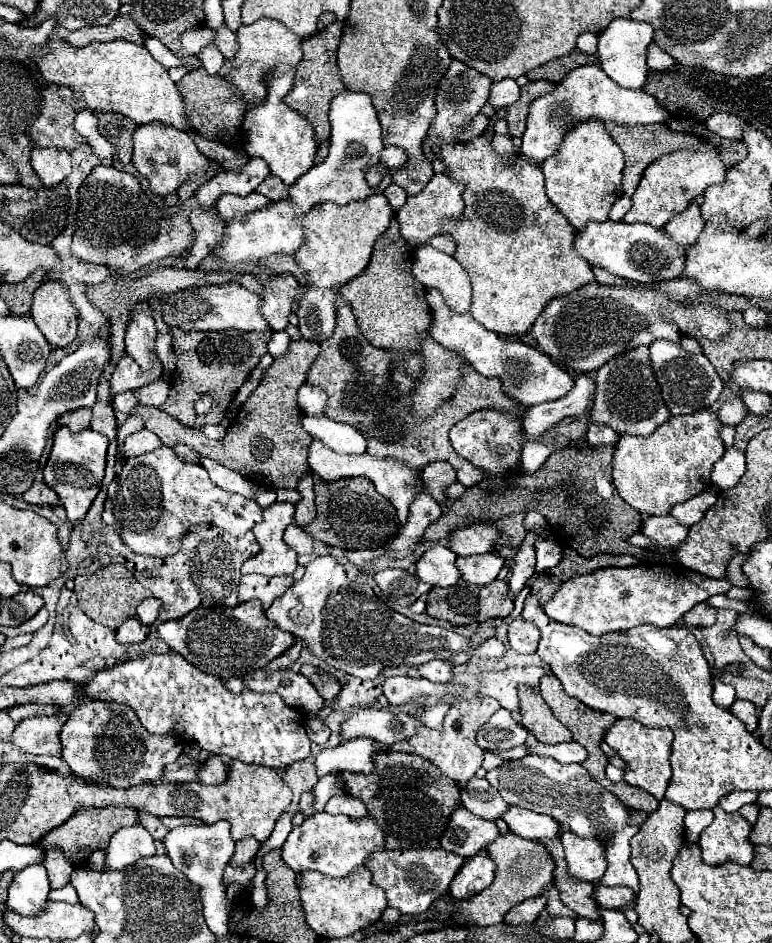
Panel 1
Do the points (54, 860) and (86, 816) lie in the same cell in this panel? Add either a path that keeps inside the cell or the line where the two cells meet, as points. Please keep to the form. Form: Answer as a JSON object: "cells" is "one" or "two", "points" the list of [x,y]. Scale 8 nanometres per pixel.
{"cells":"two","points":[[44,853],[54,848],[61,849],[75,869]]}

